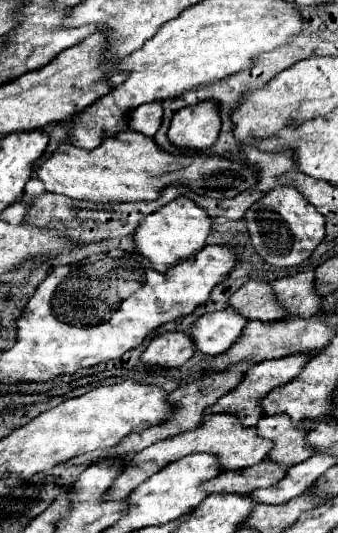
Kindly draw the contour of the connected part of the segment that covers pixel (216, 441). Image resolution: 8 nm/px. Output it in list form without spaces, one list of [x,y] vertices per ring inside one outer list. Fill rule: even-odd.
[[[230,413],[208,415],[200,427],[180,433],[176,437],[164,439],[164,441],[158,441],[158,443],[146,447],[144,451],[136,453],[132,457],[132,461],[128,461],[126,467],[122,469],[122,475],[118,475],[118,479],[114,481],[114,487],[110,487],[110,491],[106,491],[106,499],[114,499],[114,501],[126,499],[136,485],[144,483],[148,477],[162,471],[168,463],[174,463],[192,453],[216,455],[218,461],[222,463],[222,471],[238,471],[242,467],[250,467],[250,465],[256,465],[262,459],[266,459],[266,453],[270,451],[270,447],[272,447],[272,443],[258,437],[254,427],[242,427],[240,419],[236,415],[230,415]]]

